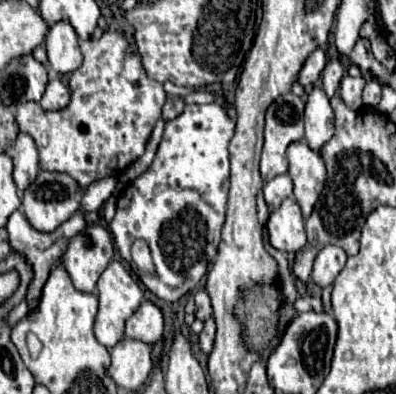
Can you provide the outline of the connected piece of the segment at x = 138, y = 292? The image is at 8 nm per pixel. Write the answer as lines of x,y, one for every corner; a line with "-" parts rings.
112,261
104,269
96,287
98,287
100,307
98,307
98,315
96,315
96,323
94,323
94,335
106,349
112,349
124,337
124,323
140,307
144,293
120,261

